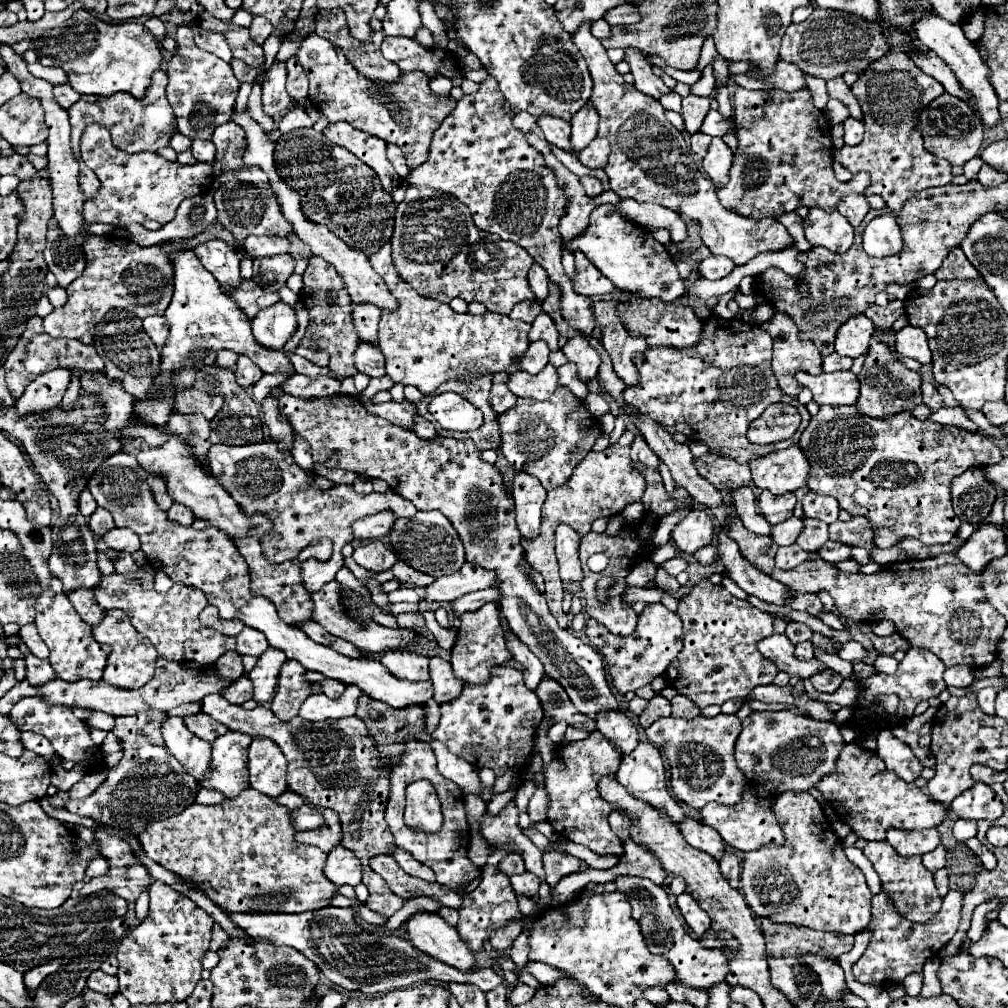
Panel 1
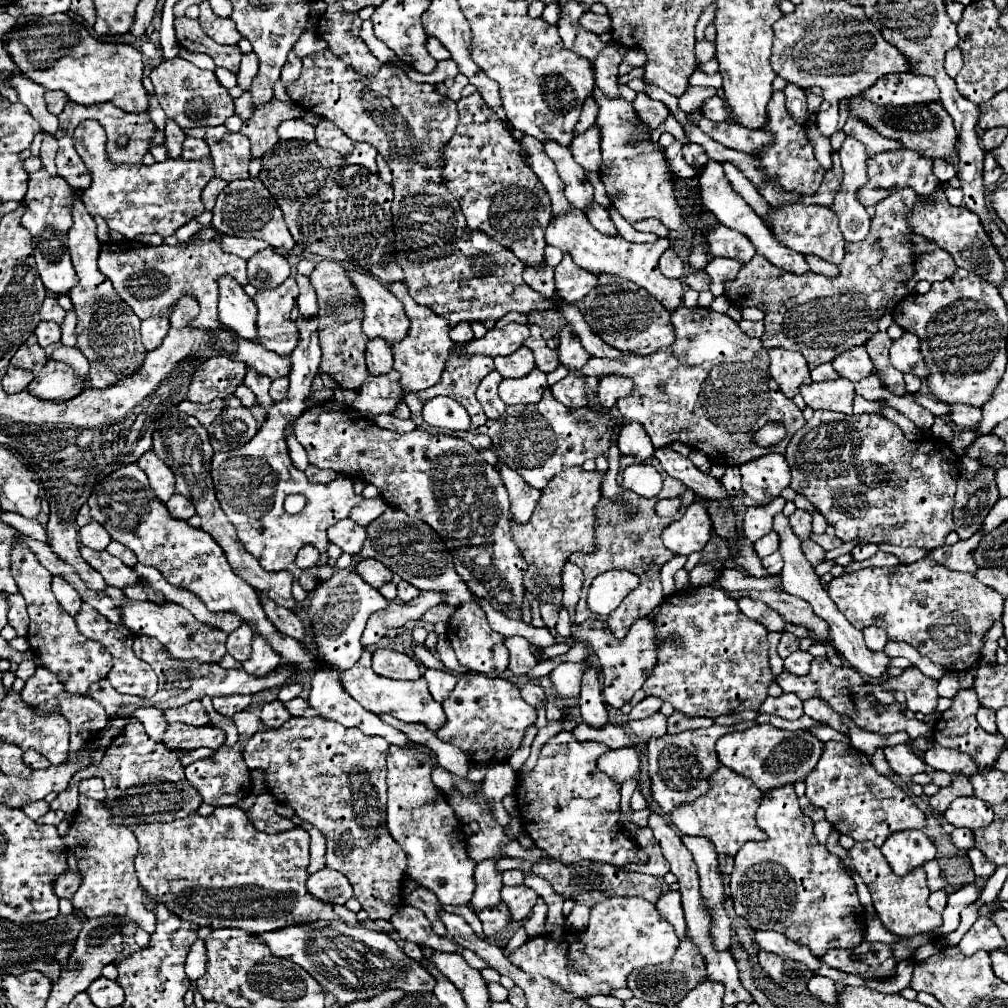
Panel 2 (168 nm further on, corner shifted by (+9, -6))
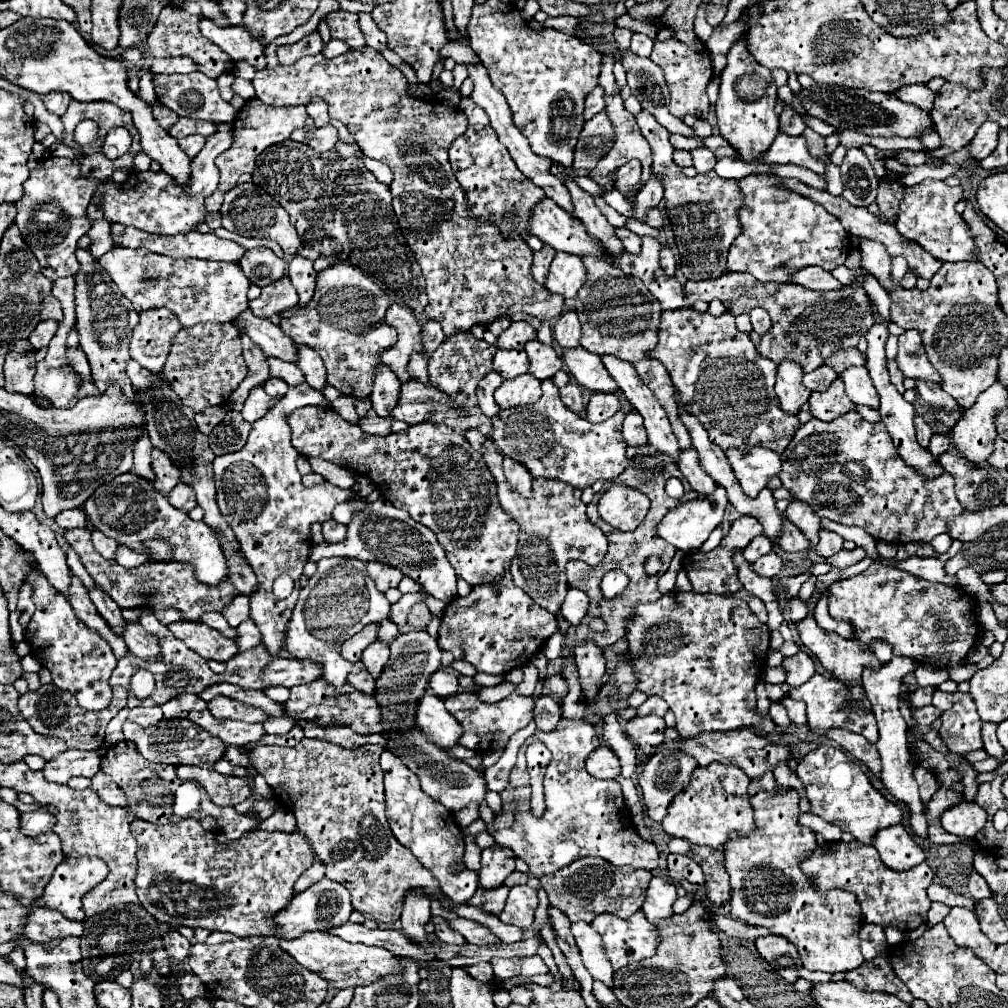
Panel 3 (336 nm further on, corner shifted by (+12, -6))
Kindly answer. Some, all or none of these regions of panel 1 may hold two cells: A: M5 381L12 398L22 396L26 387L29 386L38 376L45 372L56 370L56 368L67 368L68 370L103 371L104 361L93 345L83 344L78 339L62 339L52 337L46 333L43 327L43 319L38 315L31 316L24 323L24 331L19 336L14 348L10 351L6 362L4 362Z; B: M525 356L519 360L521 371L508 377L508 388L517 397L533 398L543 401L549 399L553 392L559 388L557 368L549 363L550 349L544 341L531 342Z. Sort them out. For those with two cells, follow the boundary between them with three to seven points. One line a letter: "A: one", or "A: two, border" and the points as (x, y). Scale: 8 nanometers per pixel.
A: one
B: two, border (549, 363), (535, 373), (529, 373), (525, 370), (521, 371)

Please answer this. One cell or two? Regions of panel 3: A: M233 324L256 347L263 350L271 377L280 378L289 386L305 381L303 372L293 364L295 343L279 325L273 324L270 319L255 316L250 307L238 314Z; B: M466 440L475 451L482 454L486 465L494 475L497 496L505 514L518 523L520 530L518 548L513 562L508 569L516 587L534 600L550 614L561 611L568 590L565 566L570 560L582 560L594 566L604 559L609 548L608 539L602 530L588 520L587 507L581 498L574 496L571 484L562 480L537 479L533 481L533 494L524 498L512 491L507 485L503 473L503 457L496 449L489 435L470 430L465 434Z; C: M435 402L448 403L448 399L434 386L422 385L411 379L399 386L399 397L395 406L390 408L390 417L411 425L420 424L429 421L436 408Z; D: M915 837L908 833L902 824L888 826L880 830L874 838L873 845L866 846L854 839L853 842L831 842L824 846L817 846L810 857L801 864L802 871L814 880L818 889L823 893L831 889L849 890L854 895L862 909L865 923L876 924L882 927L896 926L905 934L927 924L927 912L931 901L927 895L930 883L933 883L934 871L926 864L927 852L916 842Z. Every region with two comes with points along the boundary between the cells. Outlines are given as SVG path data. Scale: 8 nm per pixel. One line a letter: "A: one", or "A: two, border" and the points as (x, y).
A: two, border (267, 356), (272, 355), (292, 362)
B: one
C: one
D: two, border (873, 844), (881, 861), (887, 867), (894, 870), (902, 871), (924, 862)

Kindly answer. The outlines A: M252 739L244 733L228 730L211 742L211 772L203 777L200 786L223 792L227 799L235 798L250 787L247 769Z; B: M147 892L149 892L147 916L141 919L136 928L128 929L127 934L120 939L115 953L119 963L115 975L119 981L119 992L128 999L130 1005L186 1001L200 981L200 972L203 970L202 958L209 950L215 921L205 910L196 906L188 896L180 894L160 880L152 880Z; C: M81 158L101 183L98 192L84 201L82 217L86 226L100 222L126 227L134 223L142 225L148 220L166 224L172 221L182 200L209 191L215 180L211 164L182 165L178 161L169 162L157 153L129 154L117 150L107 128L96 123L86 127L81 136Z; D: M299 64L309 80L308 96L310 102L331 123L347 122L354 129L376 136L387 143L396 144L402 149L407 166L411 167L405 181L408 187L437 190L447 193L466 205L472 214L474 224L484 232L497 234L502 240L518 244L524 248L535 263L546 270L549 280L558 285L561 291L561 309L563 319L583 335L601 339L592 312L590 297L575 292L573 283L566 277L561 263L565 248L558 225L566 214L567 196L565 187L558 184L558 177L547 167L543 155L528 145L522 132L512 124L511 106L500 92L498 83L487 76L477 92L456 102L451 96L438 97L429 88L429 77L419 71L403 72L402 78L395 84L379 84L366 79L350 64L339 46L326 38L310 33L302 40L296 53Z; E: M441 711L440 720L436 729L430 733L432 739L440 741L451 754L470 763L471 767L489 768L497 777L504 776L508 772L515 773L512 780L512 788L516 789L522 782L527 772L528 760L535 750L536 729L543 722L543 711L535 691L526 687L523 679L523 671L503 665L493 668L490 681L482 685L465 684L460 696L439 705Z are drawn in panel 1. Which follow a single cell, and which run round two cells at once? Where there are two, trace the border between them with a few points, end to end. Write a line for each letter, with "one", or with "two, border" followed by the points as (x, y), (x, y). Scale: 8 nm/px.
A: one
B: one
C: one
D: two, border (457, 102), (451, 112), (433, 131), (426, 158), (422, 163), (412, 168)
E: one

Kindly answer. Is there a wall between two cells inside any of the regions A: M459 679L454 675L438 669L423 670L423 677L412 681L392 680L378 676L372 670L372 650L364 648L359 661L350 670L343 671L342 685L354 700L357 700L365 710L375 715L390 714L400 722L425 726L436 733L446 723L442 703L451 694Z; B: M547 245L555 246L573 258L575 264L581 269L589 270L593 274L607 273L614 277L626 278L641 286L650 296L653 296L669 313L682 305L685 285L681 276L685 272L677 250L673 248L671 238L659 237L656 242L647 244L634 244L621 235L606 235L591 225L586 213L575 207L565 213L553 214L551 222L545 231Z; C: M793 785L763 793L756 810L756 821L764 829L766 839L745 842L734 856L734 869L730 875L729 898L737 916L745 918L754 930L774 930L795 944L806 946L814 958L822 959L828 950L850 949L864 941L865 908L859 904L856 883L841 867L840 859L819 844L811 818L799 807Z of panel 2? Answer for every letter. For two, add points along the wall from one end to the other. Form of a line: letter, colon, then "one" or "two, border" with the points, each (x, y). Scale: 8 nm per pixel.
A: two, border (424, 676), (430, 695), (441, 703)
B: two, border (671, 246), (658, 259), (658, 267), (667, 278), (679, 279)
C: one

